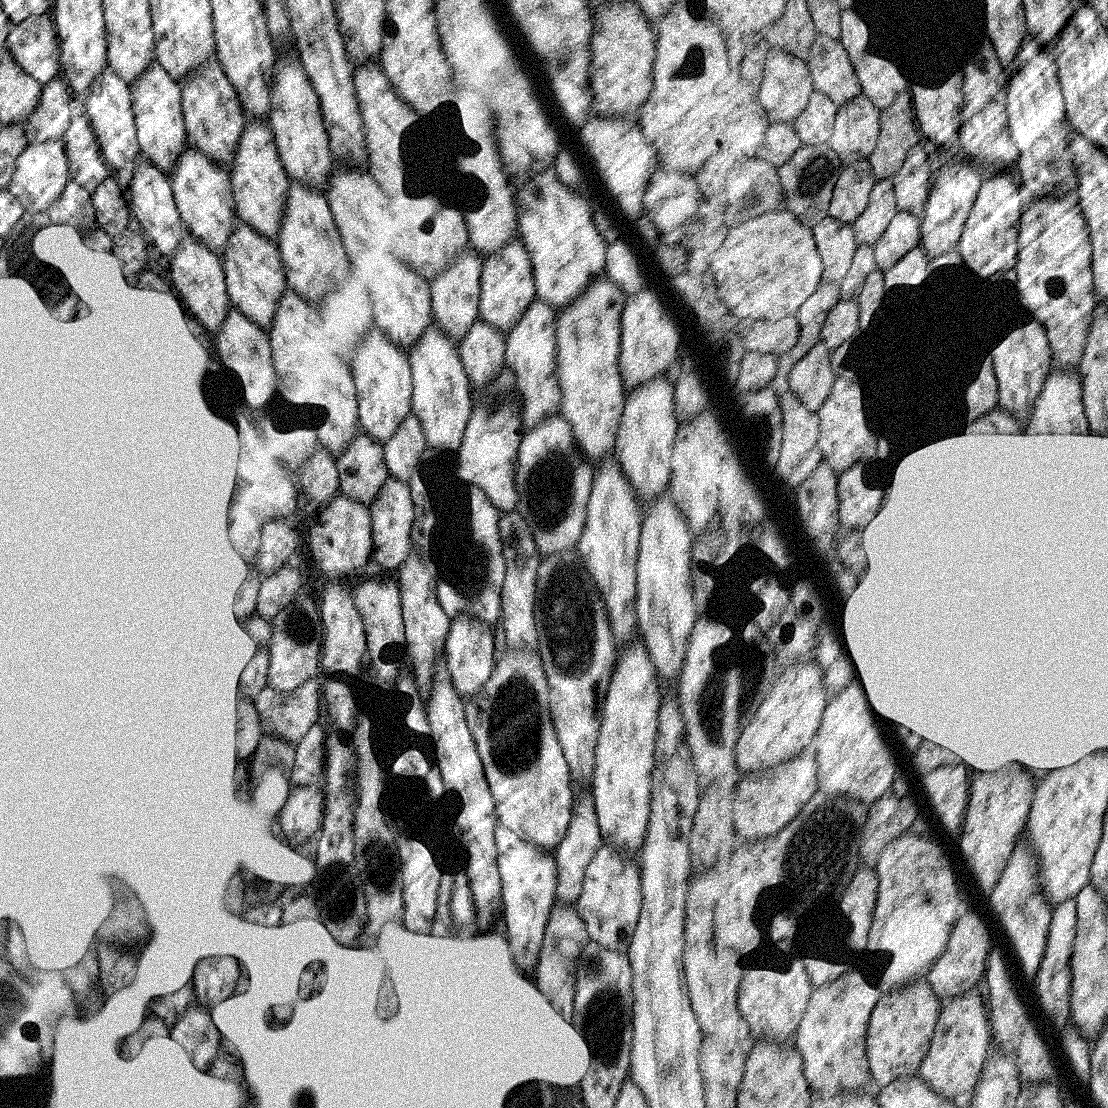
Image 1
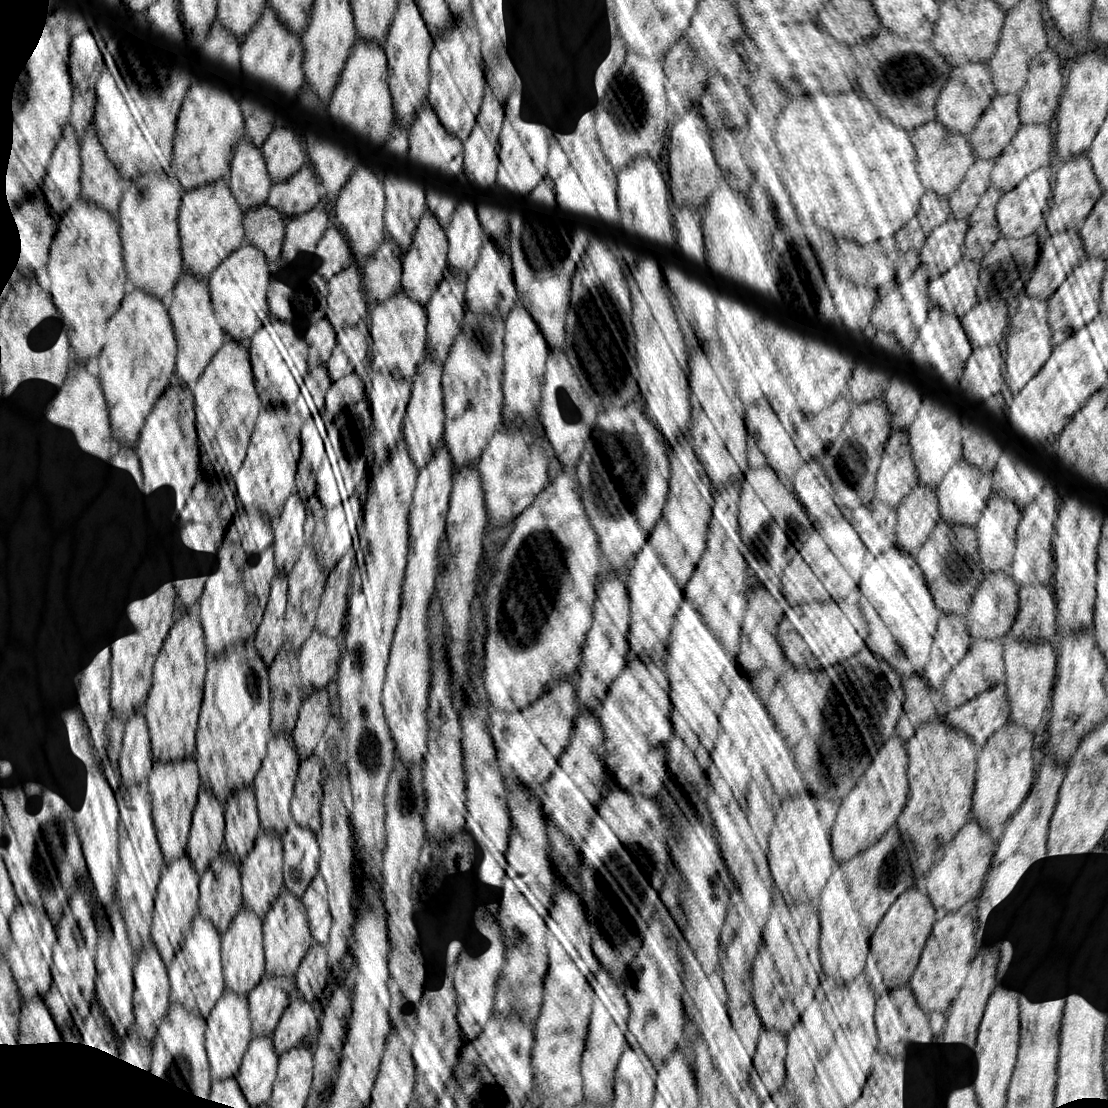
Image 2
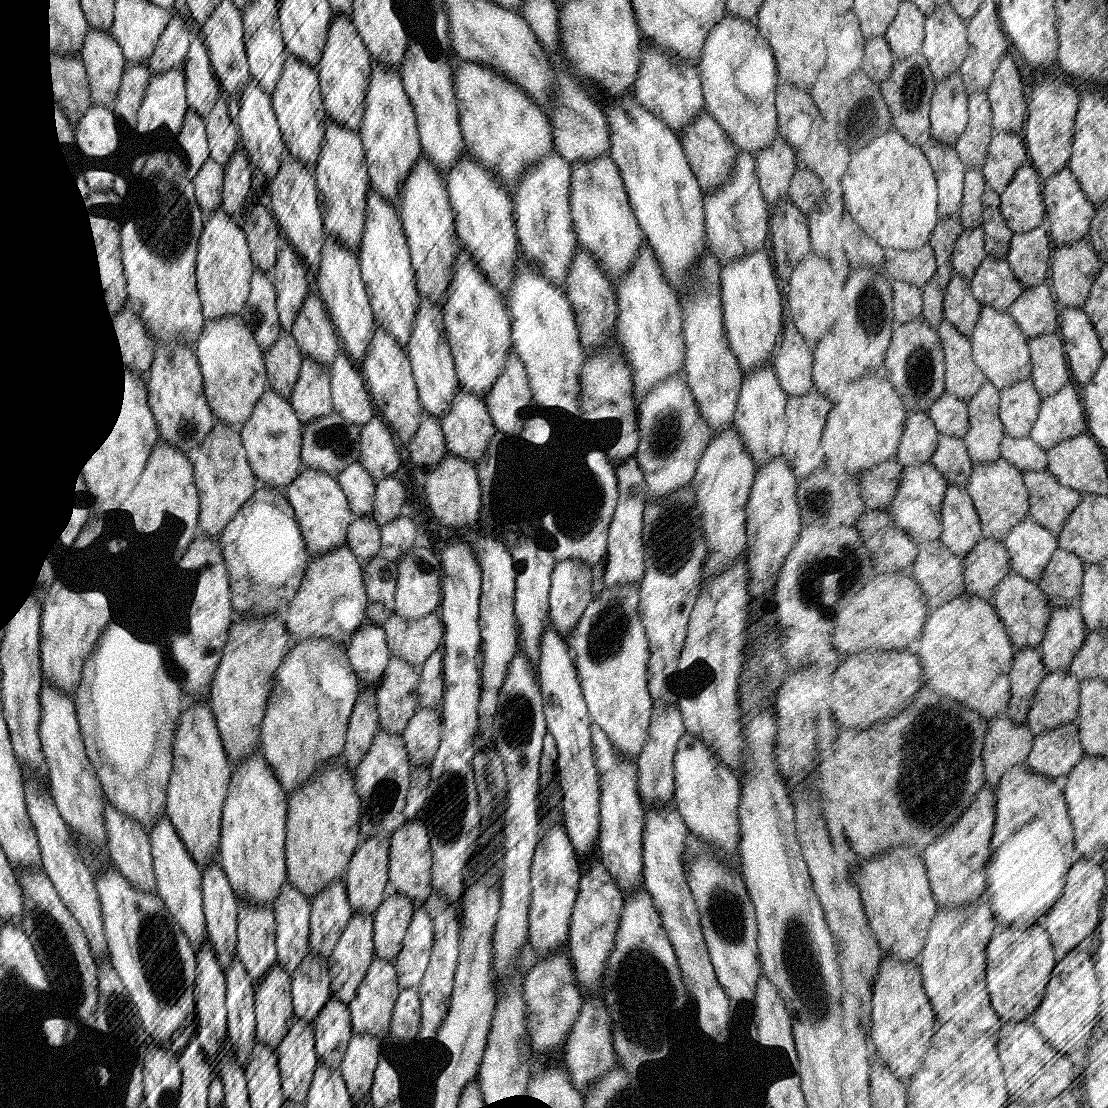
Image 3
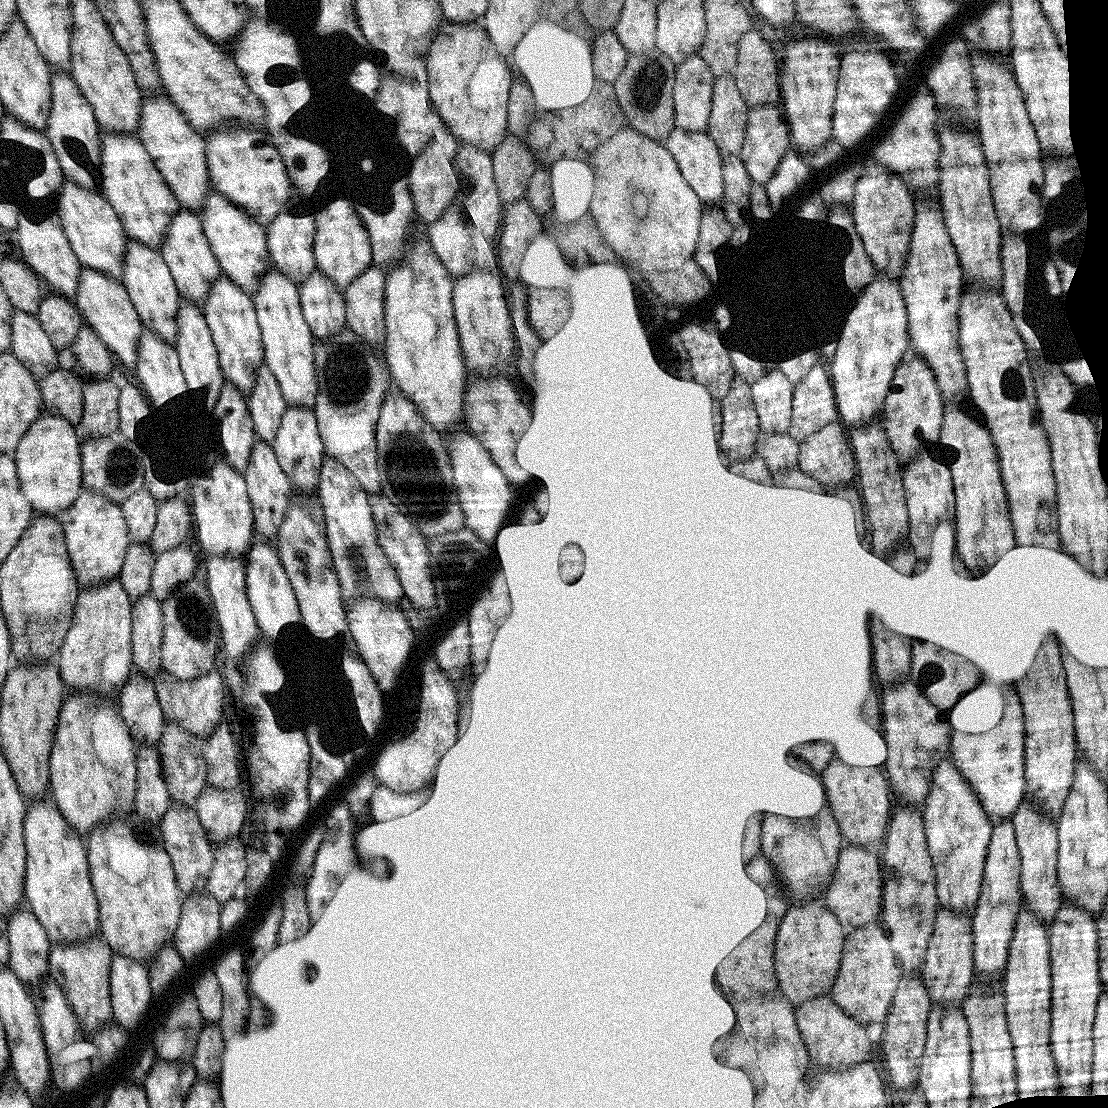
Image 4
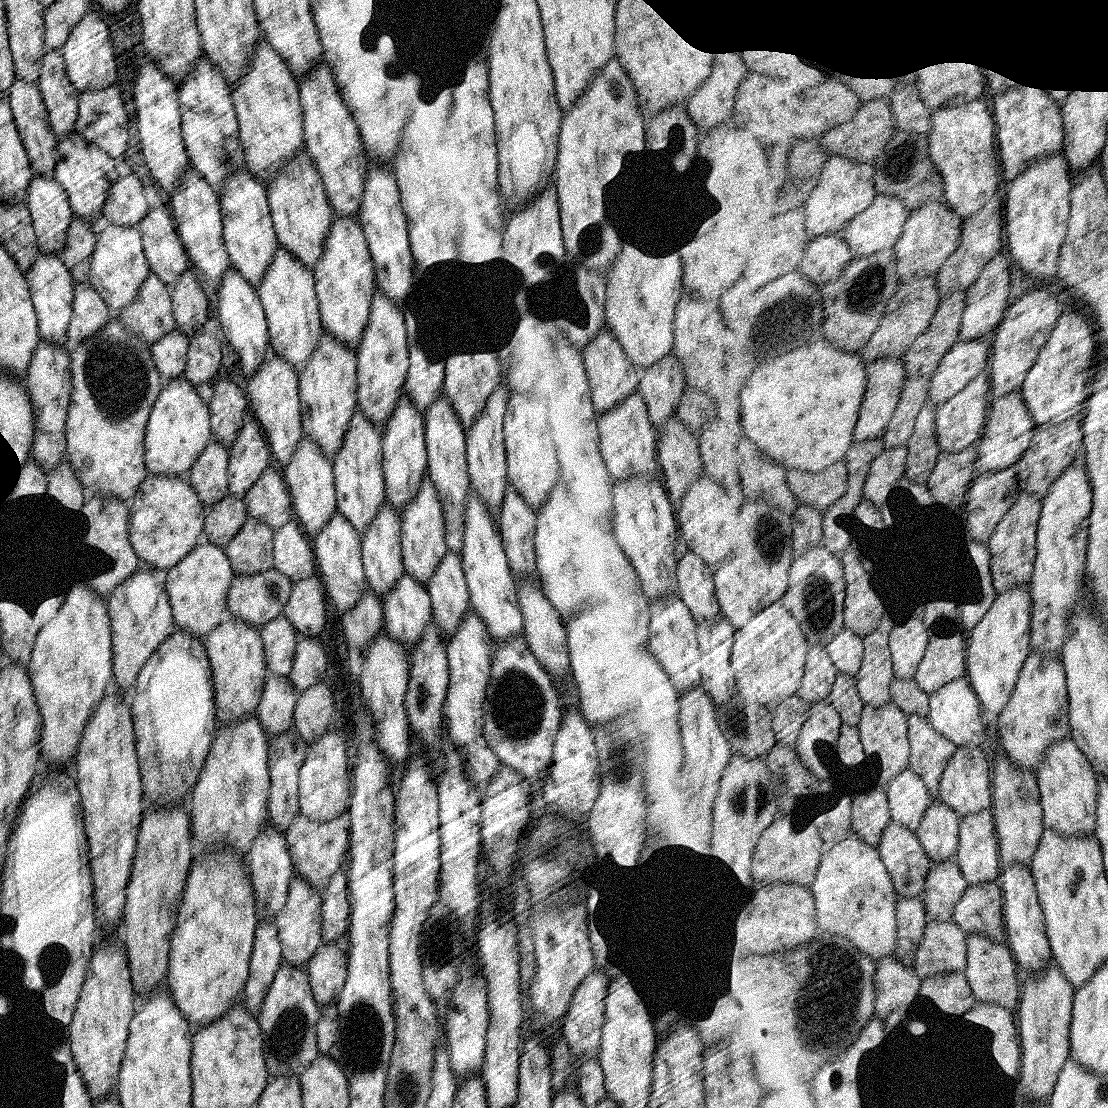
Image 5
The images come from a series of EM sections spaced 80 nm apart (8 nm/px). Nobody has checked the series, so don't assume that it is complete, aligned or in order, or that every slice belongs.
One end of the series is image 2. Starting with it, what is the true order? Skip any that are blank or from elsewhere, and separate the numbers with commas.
2, 4, 1, 3, 5

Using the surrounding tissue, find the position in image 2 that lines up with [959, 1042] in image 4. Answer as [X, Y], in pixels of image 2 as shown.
[1008, 1046]

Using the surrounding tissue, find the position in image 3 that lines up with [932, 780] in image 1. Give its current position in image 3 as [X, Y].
[1095, 677]

